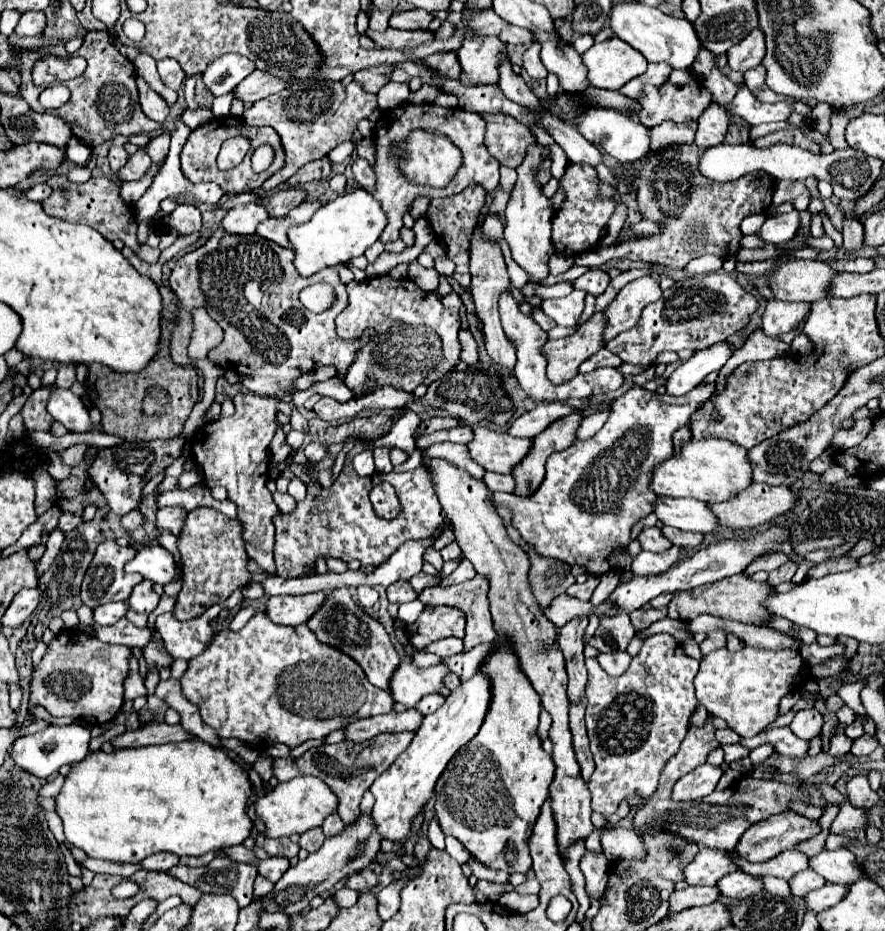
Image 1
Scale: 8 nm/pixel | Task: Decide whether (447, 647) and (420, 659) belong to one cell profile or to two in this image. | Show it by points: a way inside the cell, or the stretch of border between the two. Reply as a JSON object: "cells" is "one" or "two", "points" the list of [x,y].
{"cells":"two","points":[[413,653],[434,653],[435,655],[438,655],[442,660]]}

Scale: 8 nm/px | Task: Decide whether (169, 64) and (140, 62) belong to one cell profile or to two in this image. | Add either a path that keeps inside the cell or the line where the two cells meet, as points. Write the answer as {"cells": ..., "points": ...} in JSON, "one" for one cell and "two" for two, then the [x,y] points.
{"cells":"two","points":[[156,62],[157,69],[159,75],[161,76],[161,79],[171,89],[174,89],[178,92]]}

